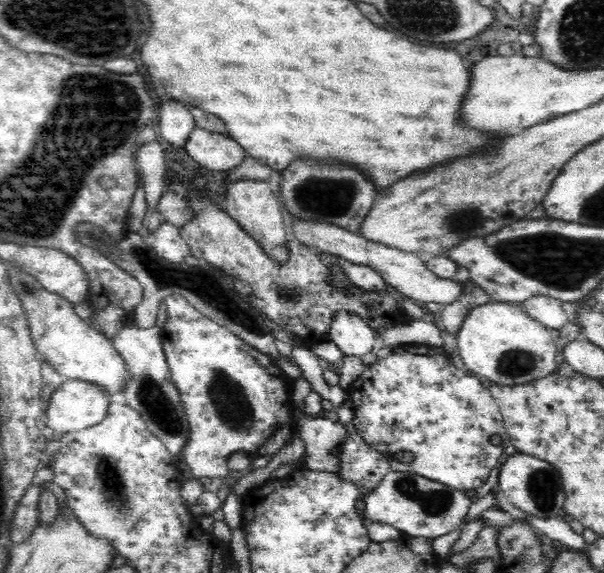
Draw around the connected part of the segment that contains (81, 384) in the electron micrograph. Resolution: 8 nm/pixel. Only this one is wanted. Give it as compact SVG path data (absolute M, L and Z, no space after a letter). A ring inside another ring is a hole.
M65 379L51 395L44 414L45 423L49 428L53 428L56 436L83 430L99 424L107 416L109 404L111 404L110 395L104 388L86 380Z

